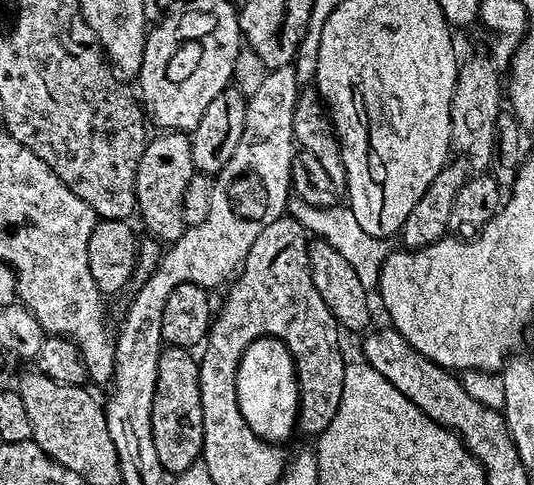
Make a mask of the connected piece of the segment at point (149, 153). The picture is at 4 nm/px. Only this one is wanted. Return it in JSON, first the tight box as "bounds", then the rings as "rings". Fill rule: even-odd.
{"bounds":[135,129,197,245],"rings":[[[171,129],[163,133],[167,135],[159,135],[156,139],[154,136],[148,142],[137,165],[135,178],[135,205],[138,218],[143,218],[152,236],[167,245],[184,238],[183,198],[189,181],[197,174],[190,138],[186,134],[178,135],[179,133],[178,130]]]}

